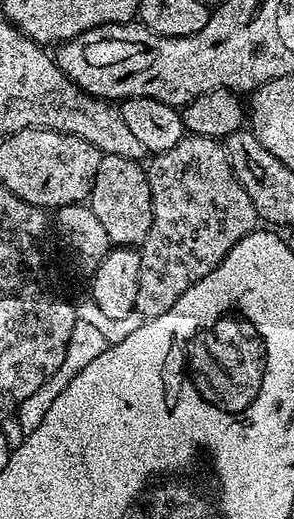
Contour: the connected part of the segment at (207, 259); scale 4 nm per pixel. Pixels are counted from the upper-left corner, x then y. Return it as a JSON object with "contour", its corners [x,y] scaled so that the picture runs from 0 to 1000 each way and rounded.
{"contour":[[[646,258],[626,262],[599,285],[520,299],[507,312],[493,329],[517,370],[517,435],[469,482],[476,532],[456,588],[466,611],[483,617],[558,609],[558,601],[571,601],[653,547],[694,539],[707,524],[752,509],[820,459],[864,449],[884,428],[871,401],[857,401],[857,385],[844,385],[844,370],[830,370],[816,347],[803,347],[789,331],[789,316],[776,316],[769,283],[745,268]]]}

